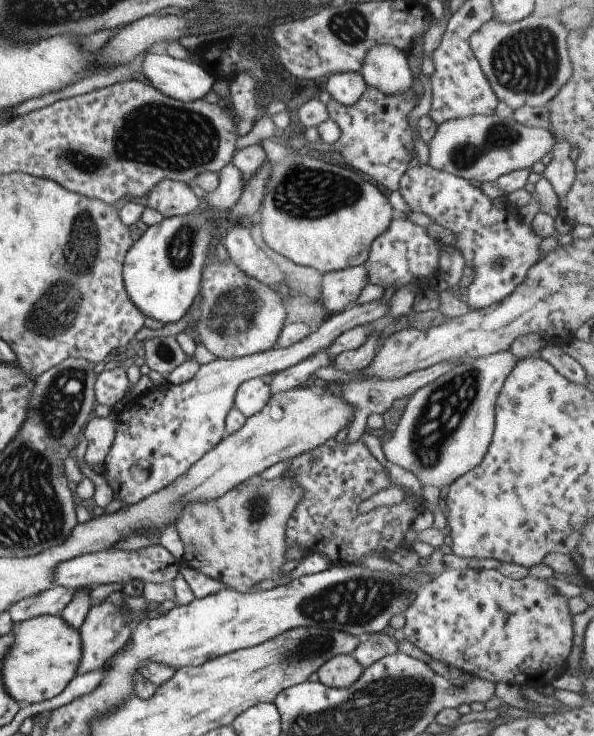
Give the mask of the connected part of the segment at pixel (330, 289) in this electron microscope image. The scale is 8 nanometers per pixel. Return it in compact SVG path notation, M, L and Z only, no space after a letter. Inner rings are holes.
M364 265L323 274L321 302L330 313L340 314L356 304L361 291L368 285Z

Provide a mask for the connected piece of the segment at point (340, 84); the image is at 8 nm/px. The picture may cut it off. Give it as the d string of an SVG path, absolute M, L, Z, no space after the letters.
M336 72L328 75L325 90L330 92L334 102L342 106L354 106L356 100L364 94L366 86L362 72Z

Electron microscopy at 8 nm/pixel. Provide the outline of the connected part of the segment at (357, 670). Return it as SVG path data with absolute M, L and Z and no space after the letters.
M345 654L330 658L318 668L316 674L324 686L342 689L352 686L362 676L364 669L353 655Z

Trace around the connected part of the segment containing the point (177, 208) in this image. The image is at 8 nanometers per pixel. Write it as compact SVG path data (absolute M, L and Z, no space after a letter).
M170 179L158 182L143 202L146 206L158 210L164 219L186 216L202 206L202 200L192 191L192 184Z

